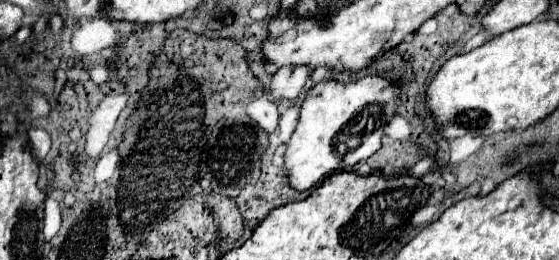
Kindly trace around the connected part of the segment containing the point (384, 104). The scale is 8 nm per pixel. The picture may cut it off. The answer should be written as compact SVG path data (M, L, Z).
M364 75L362 79L342 83L342 81L320 81L314 85L300 109L300 123L286 143L288 149L284 153L284 167L288 169L288 181L294 189L304 191L314 187L320 179L332 175L334 171L342 171L346 167L354 167L360 161L366 161L382 147L384 125L396 115L396 107L400 101L400 81L386 79L382 75Z

